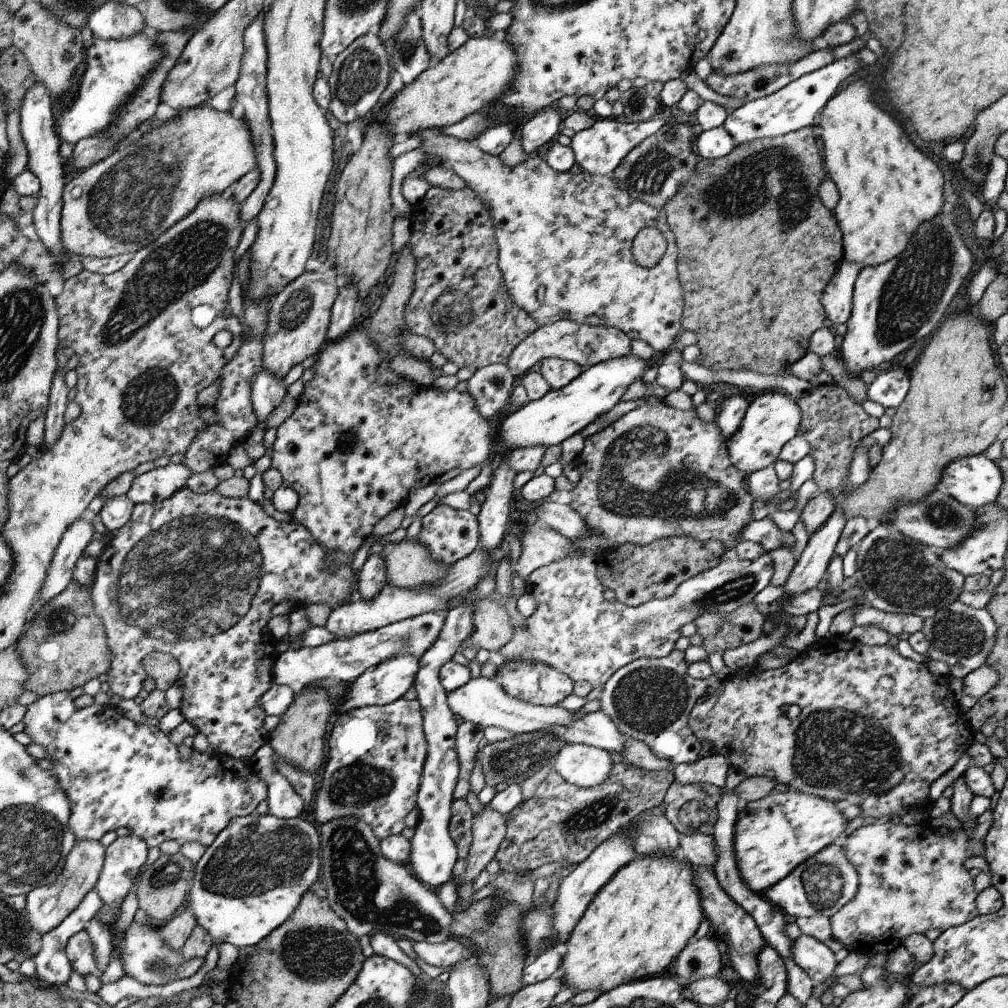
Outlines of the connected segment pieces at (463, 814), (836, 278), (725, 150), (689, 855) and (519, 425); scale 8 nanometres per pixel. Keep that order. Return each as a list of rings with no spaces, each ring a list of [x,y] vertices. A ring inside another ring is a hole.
[[[453,800],[451,809],[449,832],[458,848],[458,859],[467,858],[473,842],[472,835],[472,808],[466,800]]]
[[[843,261],[824,288],[821,302],[824,306],[828,325],[837,326],[847,323],[850,319],[853,308],[854,286],[860,271],[858,264]]]
[[[724,126],[698,131],[697,138],[694,140],[694,149],[701,159],[706,160],[718,160],[718,158],[728,156],[735,146],[732,136]]]
[[[689,829],[681,833],[679,840],[680,854],[691,866],[702,868],[716,868],[716,846],[714,838],[706,834],[690,834]]]
[[[631,353],[584,369],[578,378],[564,388],[552,389],[543,398],[522,406],[502,422],[500,438],[506,445],[506,452],[532,446],[556,446],[570,436],[580,433],[588,424],[592,424],[600,416],[608,414],[616,404],[620,404],[628,386],[638,379],[642,380],[645,373],[657,364],[658,361],[652,363]]]

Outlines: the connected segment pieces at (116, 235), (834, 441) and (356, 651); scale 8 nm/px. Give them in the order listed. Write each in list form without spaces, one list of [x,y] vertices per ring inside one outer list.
[[[208,105],[180,110],[172,120],[150,128],[140,138],[127,137],[112,156],[96,163],[65,184],[62,194],[60,236],[72,255],[84,258],[114,257],[137,254],[149,247],[158,236],[165,235],[174,224],[189,216],[206,196],[221,194],[246,172],[257,168],[253,136],[243,118],[234,118],[230,111],[218,112]]]
[[[834,382],[812,387],[808,394],[804,394],[801,399],[794,399],[794,402],[802,412],[798,432],[810,444],[809,454],[816,464],[814,482],[820,489],[842,489],[848,480],[848,470],[856,446],[862,438],[880,427],[879,419],[866,414],[862,406]]]
[[[448,609],[440,612],[428,612],[414,618],[408,618],[394,624],[352,636],[352,638],[335,639],[318,647],[303,647],[286,650],[280,654],[278,662],[274,664],[274,682],[277,685],[290,686],[298,684],[296,688],[308,686],[316,680],[335,679],[350,684],[359,678],[368,668],[378,666],[380,662],[394,658],[394,656],[416,656],[420,659],[426,650],[438,640],[442,626],[446,622]]]

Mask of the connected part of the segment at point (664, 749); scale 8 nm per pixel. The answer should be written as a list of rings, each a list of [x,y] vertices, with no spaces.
[[[673,650],[669,656],[660,659],[640,658],[614,672],[614,675],[610,676],[608,682],[604,684],[599,697],[601,711],[618,726],[622,734],[644,742],[658,758],[670,760],[675,766],[700,759],[702,742],[690,730],[689,715],[698,698],[714,694],[721,684],[718,676],[720,668],[715,668],[715,673],[704,680],[696,680],[687,674],[688,666],[684,652],[680,650]]]

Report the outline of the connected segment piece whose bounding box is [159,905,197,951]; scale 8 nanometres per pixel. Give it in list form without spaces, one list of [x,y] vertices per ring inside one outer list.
[[[186,905],[170,921],[159,925],[160,936],[172,950],[183,950],[186,940],[197,926],[192,910]]]

